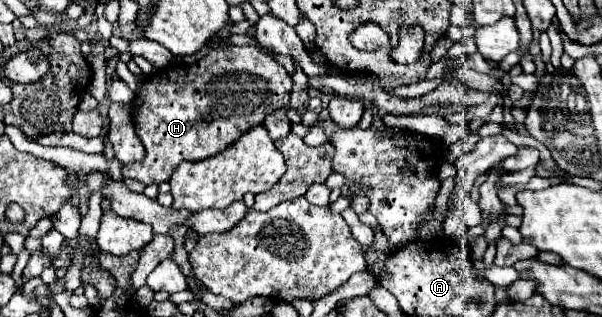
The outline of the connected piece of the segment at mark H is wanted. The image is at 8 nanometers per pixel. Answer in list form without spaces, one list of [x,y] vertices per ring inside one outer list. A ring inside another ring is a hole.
[[[256,45],[212,49],[206,57],[200,57],[190,65],[158,69],[154,75],[144,79],[144,87],[132,101],[132,123],[146,149],[146,155],[138,163],[124,165],[122,175],[142,181],[144,185],[160,185],[172,177],[182,161],[202,161],[210,155],[220,153],[220,149],[224,151],[244,131],[254,125],[262,125],[264,119],[276,109],[284,109],[292,123],[300,123],[298,113],[290,109],[290,89],[292,79],[288,71],[274,59],[274,55],[264,53]]]

